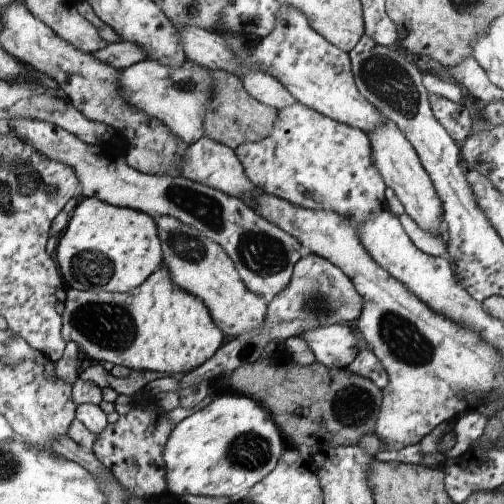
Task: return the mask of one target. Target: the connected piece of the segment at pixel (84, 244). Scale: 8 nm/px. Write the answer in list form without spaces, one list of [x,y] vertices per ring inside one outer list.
[[[85,197],[75,206],[74,214],[54,251],[67,287],[79,291],[125,293],[148,280],[162,264],[156,222],[139,210],[117,207],[96,197]]]

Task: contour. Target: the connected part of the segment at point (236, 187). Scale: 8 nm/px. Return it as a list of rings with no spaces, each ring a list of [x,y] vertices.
[[[202,136],[200,140],[189,146],[179,171],[181,172],[180,176],[217,188],[231,197],[242,199],[250,207],[253,198],[257,195],[256,187],[246,176],[244,167],[236,156],[235,149],[226,146],[225,143],[215,141],[209,136]]]

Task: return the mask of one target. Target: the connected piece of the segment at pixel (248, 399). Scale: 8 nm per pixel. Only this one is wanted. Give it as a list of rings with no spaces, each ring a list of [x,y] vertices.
[[[224,392],[215,396],[209,405],[180,421],[170,433],[163,459],[167,470],[167,492],[174,495],[234,496],[240,490],[253,488],[273,472],[280,463],[281,454],[288,446],[280,428],[274,424],[271,412],[264,410],[252,396],[238,396],[238,392]]]

